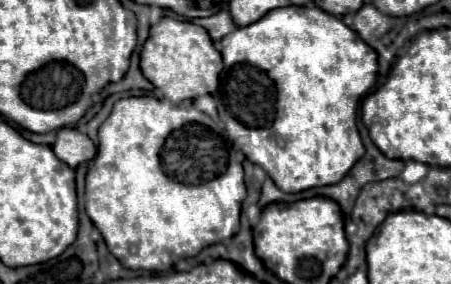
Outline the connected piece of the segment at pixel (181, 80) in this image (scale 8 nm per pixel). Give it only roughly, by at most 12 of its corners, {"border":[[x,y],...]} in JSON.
{"border":[[151,26],[141,72],[167,100],[213,94],[221,54],[205,28]]}

